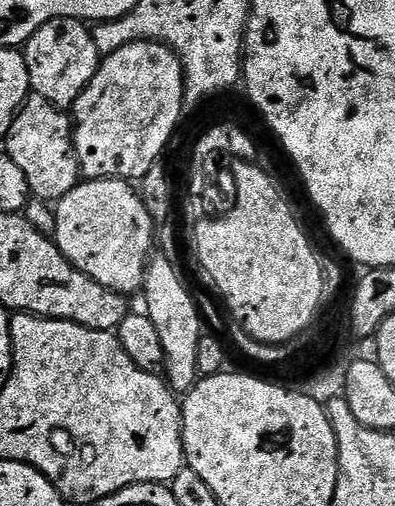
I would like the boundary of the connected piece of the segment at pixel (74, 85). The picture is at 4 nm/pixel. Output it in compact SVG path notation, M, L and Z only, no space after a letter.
M58 17L42 25L28 39L22 55L29 67L31 93L60 111L74 106L81 91L85 91L93 75L97 75L101 60L94 32L84 22L75 21L72 17Z

